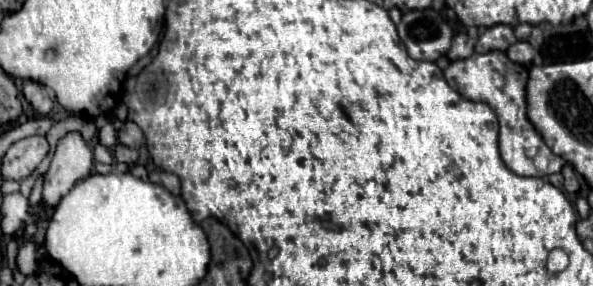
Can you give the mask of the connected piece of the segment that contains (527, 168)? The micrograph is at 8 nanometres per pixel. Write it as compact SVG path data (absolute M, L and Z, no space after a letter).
M475 52L473 56L455 60L445 68L445 80L463 98L473 102L485 102L495 110L499 118L499 152L507 168L519 176L549 176L553 172L561 172L565 160L557 158L547 148L547 144L527 118L527 100L525 100L527 78L529 78L527 66L511 62L505 52L487 52L487 54Z

